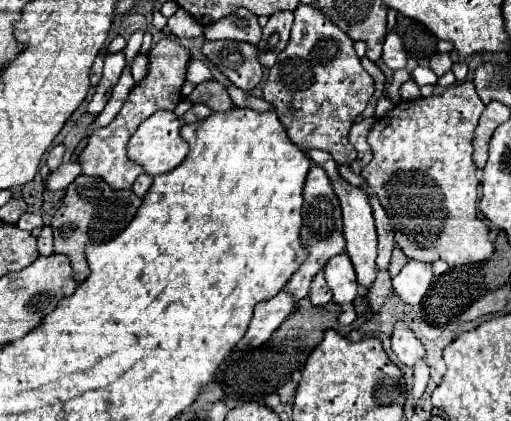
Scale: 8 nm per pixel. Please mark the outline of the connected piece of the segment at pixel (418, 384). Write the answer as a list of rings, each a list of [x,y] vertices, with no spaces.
[[[425,358],[420,360],[414,367],[414,399],[418,401],[426,389],[426,383],[430,378],[430,370],[425,362]]]

